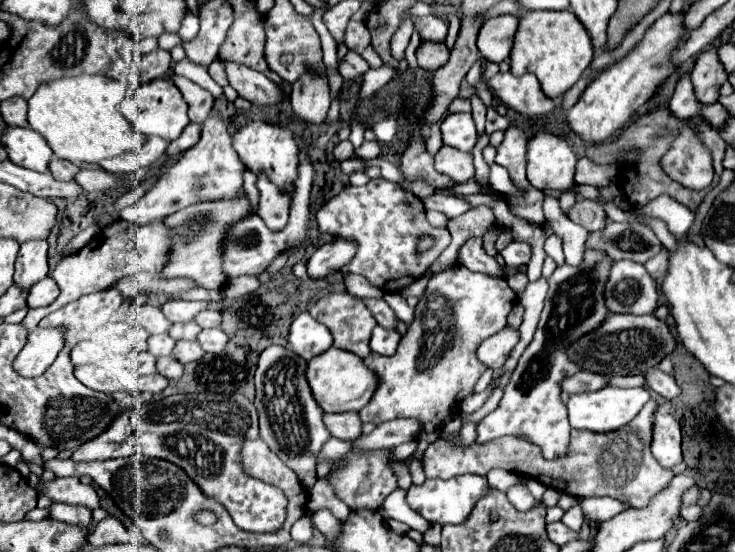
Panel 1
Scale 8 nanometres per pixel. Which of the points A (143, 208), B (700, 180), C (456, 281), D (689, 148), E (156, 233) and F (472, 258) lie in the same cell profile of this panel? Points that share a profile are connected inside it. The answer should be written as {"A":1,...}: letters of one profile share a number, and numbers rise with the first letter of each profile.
{"A":1,"B":2,"C":3,"D":2,"E":4,"F":5}

